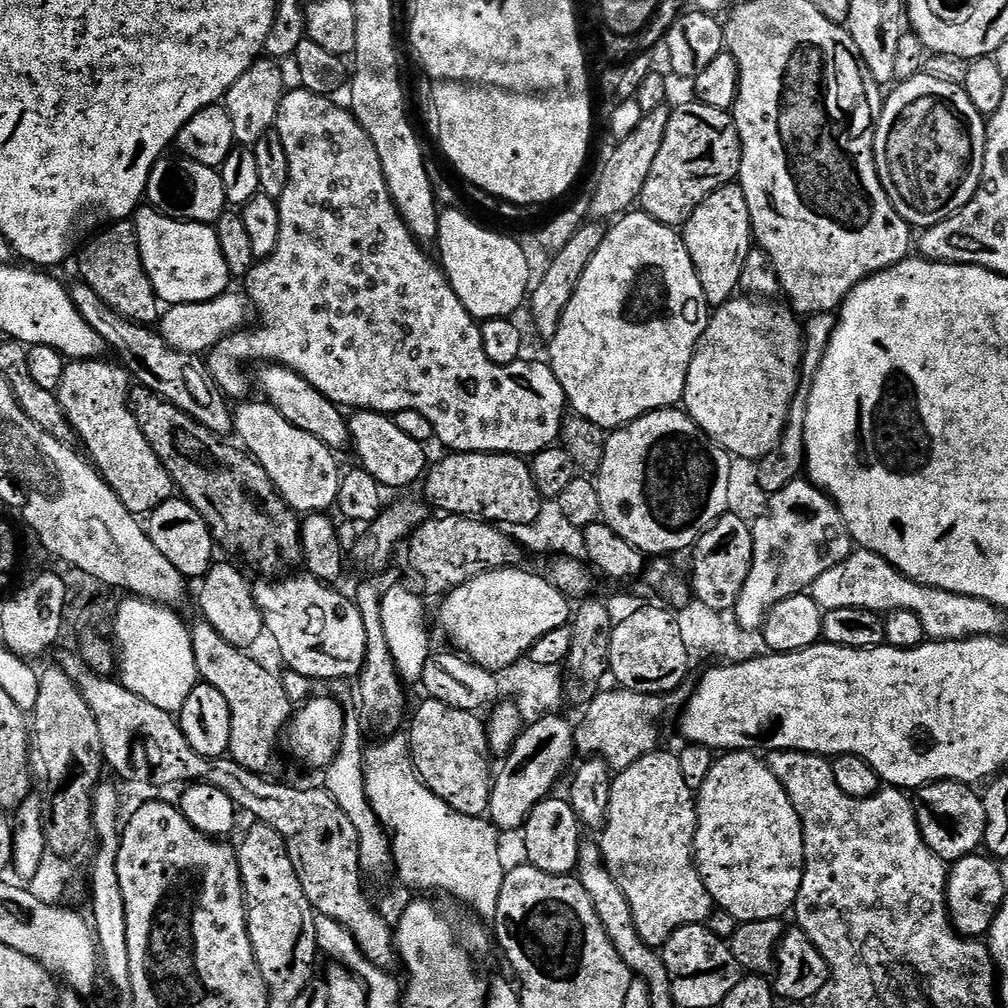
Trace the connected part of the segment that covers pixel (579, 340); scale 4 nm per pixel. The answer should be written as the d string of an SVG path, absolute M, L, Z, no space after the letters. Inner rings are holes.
M632 210L619 217L608 228L602 246L598 246L598 254L594 254L594 258L590 258L590 266L586 266L586 274L582 274L582 282L578 282L578 290L574 290L574 298L570 298L570 306L566 306L566 314L562 314L558 334L550 337L549 344L552 345L548 348L546 360L562 386L567 407L575 415L590 418L590 422L594 422L606 430L623 428L624 425L634 422L646 414L658 412L661 408L675 408L683 401L686 390L686 374L690 370L690 362L694 358L696 347L700 344L709 319L710 305L702 290L698 270L694 270L690 250L686 250L684 245L683 235L677 229L650 218L643 210Z

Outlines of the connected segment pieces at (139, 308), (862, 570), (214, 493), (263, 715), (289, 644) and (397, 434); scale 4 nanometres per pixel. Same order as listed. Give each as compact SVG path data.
M131 219L117 220L116 223L97 231L83 245L79 256L80 272L84 275L81 276L83 283L91 286L112 309L137 324L152 326L160 320L162 304L156 299L154 286L142 266L136 226Z
M853 551L842 563L826 570L822 578L813 582L810 594L825 610L858 606L881 614L914 612L922 618L924 635L929 641L936 640L936 624L1006 624L1005 613L989 600L916 584L908 576L903 576L889 560L883 560L877 552Z
M133 385L129 389L129 404L151 448L167 466L179 495L202 514L202 518L212 530L213 537L219 543L221 540L222 543L229 544L238 555L245 556L254 567L261 568L268 578L295 573L296 567L304 564L304 547L300 537L301 517L280 497L280 492L276 489L270 474L253 456L239 445L228 443L230 441L225 437L202 426L187 412L180 410L175 404L148 387Z
M201 618L196 625L193 623L190 631L197 673L203 683L219 690L232 711L227 755L238 762L238 766L246 766L246 770L267 773L276 743L279 740L281 743L294 711L294 701L289 698L283 679L277 673L263 669L245 649L226 642L216 625L207 619Z
M292 574L287 578L276 578L271 582L264 582L268 584L255 585L254 591L256 594L256 601L258 606L262 610L264 615L264 627L268 629L271 634L274 634L278 638L279 645L282 646L282 652L284 654L284 663L291 671L296 672L299 676L304 676L310 682L316 682L316 680L348 680L351 678L359 677L361 670L364 669L364 663L366 662L368 638L366 632L366 626L364 625L364 616L358 610L355 599L343 596L340 592L335 592L335 587L329 586L325 581L316 579L311 574L303 574L304 576Z
M356 410L351 413L348 422L351 441L356 444L356 452L360 455L359 467L374 474L376 481L385 489L408 488L416 479L419 481L429 467L430 459L424 451L425 445L409 438L397 425L391 415L383 412L365 412Z

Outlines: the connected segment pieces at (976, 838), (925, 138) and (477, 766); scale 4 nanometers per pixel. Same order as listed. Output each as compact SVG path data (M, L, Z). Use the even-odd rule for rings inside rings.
M940 780L938 783L924 785L916 794L919 802L917 816L923 840L947 864L953 864L962 857L975 855L982 847L986 832L986 808L981 793L971 785L956 780Z
M923 74L911 76L909 80L899 81L892 90L892 93L890 91L887 93L884 107L880 109L876 122L876 169L880 175L882 186L888 191L890 202L894 206L894 210L898 210L900 217L913 229L933 228L935 224L949 220L955 212L963 210L970 202L970 198L974 198L974 194L980 189L980 179L982 178L984 159L986 158L986 134L988 133L986 118L981 112L974 110L974 102L970 102L963 86L954 82L942 82L942 78L930 78Z
M424 698L420 709L413 711L410 716L410 727L406 735L412 746L412 761L416 763L416 773L422 777L424 784L438 798L442 798L454 810L467 816L484 816L488 811L488 804L492 800L492 786L494 783L494 753L488 742L488 730L483 719L474 712L458 710L441 700Z

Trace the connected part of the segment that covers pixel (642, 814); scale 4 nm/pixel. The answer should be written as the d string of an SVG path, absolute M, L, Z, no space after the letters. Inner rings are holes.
M665 750L651 752L644 756L634 766L619 769L612 777L612 789L610 790L610 806L608 807L608 822L602 830L604 837L598 840L600 849L604 852L604 864L610 870L610 874L622 886L622 894L626 894L626 902L630 902L630 910L634 914L634 922L638 926L638 934L645 940L651 948L663 949L664 943L682 926L691 924L703 924L714 911L712 895L706 890L706 886L700 877L700 871L696 868L696 796L694 789L686 782L686 777L682 774L679 755L672 756Z

